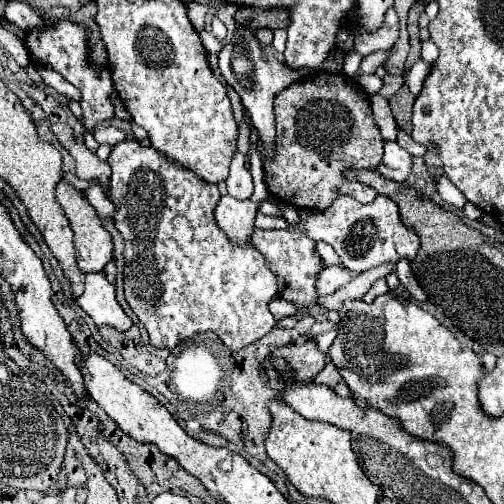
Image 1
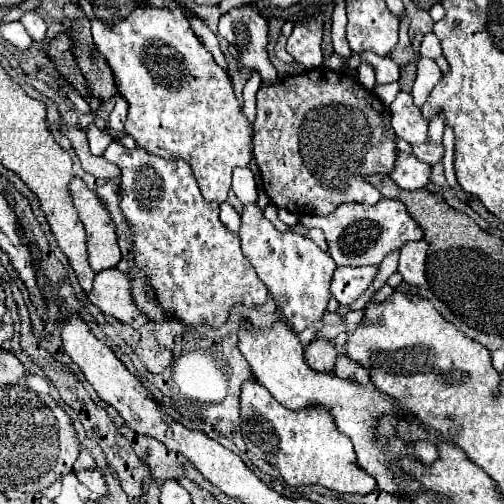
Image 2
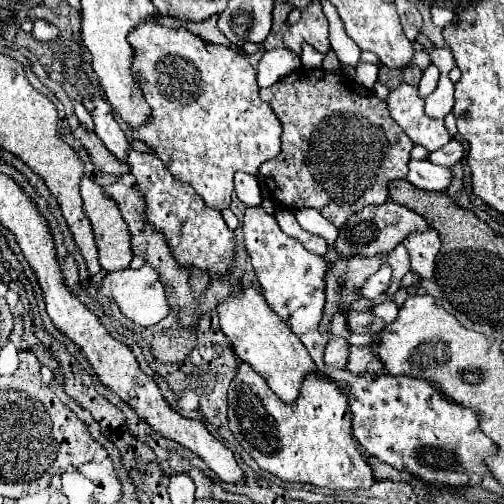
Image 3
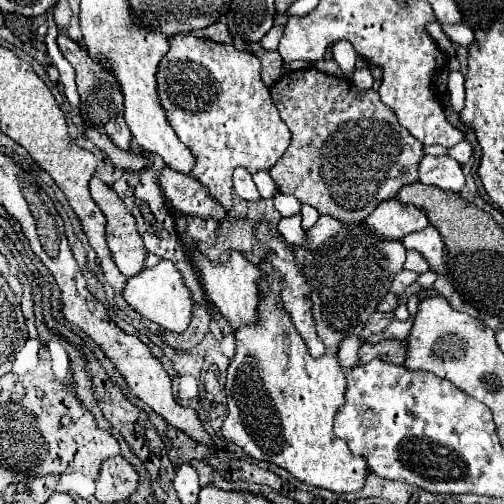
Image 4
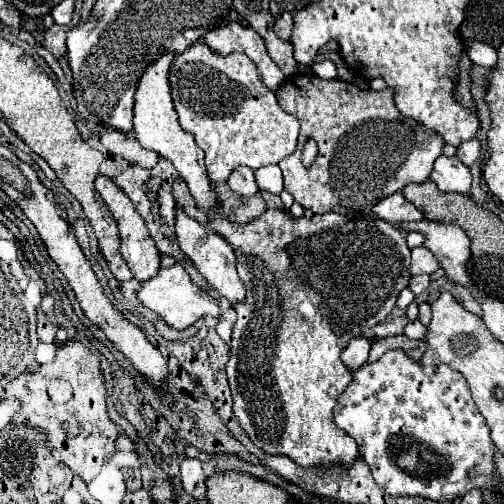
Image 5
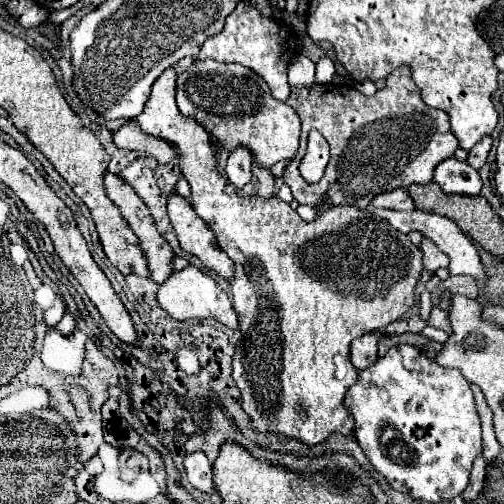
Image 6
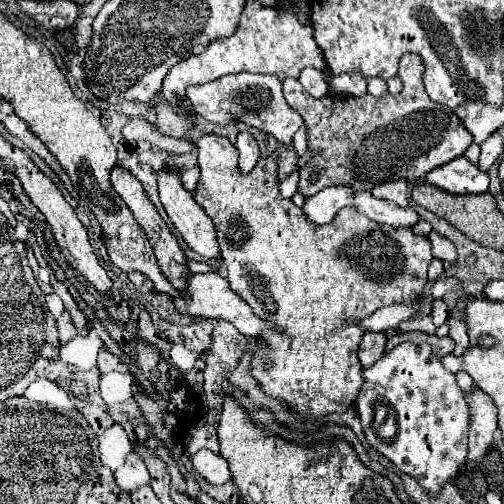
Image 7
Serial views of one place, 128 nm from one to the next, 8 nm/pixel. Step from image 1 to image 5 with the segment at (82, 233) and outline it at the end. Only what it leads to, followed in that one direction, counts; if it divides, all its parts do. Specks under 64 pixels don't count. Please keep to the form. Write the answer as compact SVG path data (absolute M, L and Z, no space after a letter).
M98 176L96 178L96 190L100 192L100 196L104 198L104 202L108 204L108 208L110 208L110 212L112 212L112 216L116 218L116 222L118 222L118 230L120 230L120 252L122 252L122 256L124 256L124 260L128 262L128 266L132 268L132 272L134 272L134 276L138 278L138 280L150 280L152 276L156 276L156 272L160 270L160 252L156 250L156 244L152 242L152 236L148 234L148 228L146 228L146 222L142 220L142 216L136 212L136 208L134 208L134 204L128 200L128 196L116 186L116 182L112 180L112 178L108 178L108 176Z

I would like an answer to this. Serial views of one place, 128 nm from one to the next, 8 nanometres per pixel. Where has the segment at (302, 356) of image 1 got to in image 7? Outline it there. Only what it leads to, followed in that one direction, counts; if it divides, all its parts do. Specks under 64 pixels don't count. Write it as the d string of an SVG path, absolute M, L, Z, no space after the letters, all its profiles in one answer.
M366 332L360 344L360 362L362 368L372 366L380 356L384 356L384 346L386 346L386 334L376 334L376 332Z

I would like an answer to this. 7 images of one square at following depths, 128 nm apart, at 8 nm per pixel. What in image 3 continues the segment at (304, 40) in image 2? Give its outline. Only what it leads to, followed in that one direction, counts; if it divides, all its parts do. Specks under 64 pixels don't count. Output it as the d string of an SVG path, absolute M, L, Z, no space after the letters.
M304 46L302 48L302 54L300 54L300 60L302 60L302 66L304 68L320 68L322 66L322 54L316 52L312 46Z

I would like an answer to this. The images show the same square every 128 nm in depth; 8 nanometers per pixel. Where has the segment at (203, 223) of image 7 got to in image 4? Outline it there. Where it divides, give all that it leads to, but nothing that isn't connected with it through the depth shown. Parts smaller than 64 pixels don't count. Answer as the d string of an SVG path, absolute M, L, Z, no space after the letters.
M192 244L190 252L194 256L194 266L200 272L206 296L220 308L222 316L232 324L232 328L236 330L242 324L254 324L256 322L256 306L258 306L258 298L260 298L258 286L256 286L256 280L260 278L260 270L250 260L246 260L246 256L238 250L230 250L226 262L210 260L206 254L198 252L196 244Z

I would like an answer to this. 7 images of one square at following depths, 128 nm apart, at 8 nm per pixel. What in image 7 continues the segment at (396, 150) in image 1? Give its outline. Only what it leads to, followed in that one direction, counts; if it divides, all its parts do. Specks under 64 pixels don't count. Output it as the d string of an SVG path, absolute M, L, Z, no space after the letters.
M460 156L444 164L444 168L434 168L432 172L428 172L424 182L434 184L452 194L484 194L488 190L490 178L470 160Z

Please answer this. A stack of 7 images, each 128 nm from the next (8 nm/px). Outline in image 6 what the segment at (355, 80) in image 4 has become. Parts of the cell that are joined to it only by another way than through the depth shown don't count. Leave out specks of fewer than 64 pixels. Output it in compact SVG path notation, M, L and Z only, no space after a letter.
M328 56L320 58L318 64L316 64L316 80L322 84L322 82L330 82L334 76L334 68L332 68L332 60Z

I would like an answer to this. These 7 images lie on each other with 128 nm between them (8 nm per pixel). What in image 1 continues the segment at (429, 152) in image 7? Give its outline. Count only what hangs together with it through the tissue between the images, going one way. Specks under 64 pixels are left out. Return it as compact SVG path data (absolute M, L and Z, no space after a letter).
M318 70L312 76L306 76L300 82L290 84L288 88L278 92L274 98L274 112L276 112L274 158L268 160L262 152L262 146L258 146L264 166L264 182L274 198L294 208L326 210L338 196L352 196L362 204L370 204L378 196L370 186L344 178L344 172L350 168L376 170L376 166L382 164L384 156L384 140L374 122L368 94L360 88L356 80L342 72Z

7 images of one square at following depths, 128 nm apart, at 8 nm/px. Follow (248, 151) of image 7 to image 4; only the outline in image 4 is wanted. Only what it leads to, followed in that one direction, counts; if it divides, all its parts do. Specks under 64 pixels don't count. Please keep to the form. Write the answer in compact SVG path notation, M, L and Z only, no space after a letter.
M246 168L234 170L234 192L244 200L260 200L256 184L252 182L252 174Z

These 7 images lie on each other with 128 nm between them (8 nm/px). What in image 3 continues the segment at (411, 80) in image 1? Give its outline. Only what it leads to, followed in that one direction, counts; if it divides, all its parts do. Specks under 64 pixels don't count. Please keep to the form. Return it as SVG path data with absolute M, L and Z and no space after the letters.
M430 64L430 66L424 70L422 80L420 80L420 84L418 84L418 92L420 92L422 98L426 98L428 94L432 94L432 92L436 90L438 78L440 78L440 70L438 70L434 64Z

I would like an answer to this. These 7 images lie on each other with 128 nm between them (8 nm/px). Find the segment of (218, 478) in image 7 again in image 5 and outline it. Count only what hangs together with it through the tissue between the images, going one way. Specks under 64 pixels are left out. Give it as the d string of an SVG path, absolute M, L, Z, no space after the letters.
M184 458L180 464L180 480L188 494L194 498L206 496L206 476L202 470L202 462L198 458Z

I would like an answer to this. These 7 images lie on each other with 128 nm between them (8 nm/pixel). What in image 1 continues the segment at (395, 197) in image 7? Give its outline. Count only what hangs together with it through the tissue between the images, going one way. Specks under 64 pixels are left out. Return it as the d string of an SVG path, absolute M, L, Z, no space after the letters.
M340 196L324 212L300 212L300 224L288 224L284 218L274 218L258 212L256 226L260 228L282 228L282 230L300 230L312 240L328 242L342 264L352 272L364 272L384 262L398 262L400 258L414 258L420 248L420 238L416 232L408 230L400 218L400 208L388 196L378 196L372 204L360 204L348 196Z

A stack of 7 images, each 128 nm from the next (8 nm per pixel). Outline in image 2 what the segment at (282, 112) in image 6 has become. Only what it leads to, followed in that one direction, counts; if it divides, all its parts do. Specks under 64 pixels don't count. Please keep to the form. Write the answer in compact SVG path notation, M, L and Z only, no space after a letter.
M138 8L134 10L128 18L120 20L118 24L114 24L114 28L106 28L104 22L92 18L92 36L94 36L94 42L98 46L98 50L104 54L106 62L110 64L112 72L114 72L114 80L116 80L116 86L118 86L118 92L122 96L126 96L130 108L128 108L128 120L126 120L126 134L132 136L138 144L138 148L150 152L150 154L156 154L156 156L162 156L166 160L184 160L186 164L190 164L194 176L196 176L196 182L200 186L200 192L204 196L204 200L212 200L216 204L224 204L226 198L228 198L228 190L230 190L230 176L232 176L232 170L236 166L248 166L252 156L254 156L254 128L252 124L248 122L246 114L242 112L242 106L234 94L234 84L232 84L232 78L228 76L228 72L218 66L212 58L212 54L204 48L204 44L196 38L196 34L192 32L190 28L190 22L188 18L180 12L180 10L152 10L152 8Z

